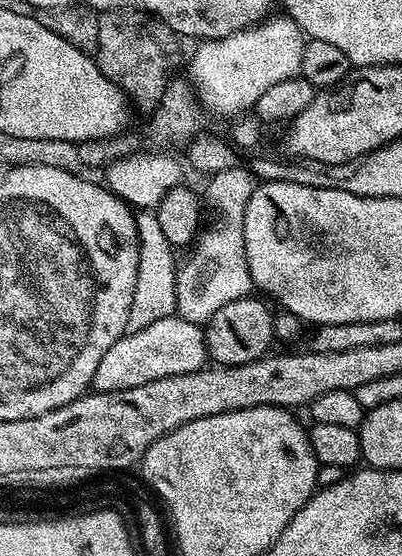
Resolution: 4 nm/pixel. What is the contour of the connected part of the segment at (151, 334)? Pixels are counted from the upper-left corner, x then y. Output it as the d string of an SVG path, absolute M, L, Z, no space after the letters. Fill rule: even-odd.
M177 314L170 315L152 323L144 330L122 336L100 358L100 366L96 366L96 374L92 385L94 392L123 392L136 386L144 386L148 382L156 382L156 378L168 378L176 374L198 372L207 367L206 334L201 324L193 324Z

